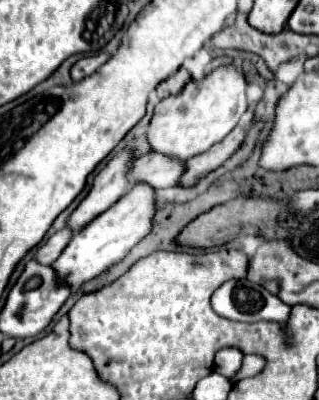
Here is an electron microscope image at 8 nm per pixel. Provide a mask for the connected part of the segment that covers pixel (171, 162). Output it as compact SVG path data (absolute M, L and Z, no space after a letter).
M147 153L133 163L133 183L145 181L155 189L175 187L187 171L187 165L179 157L167 157L165 153Z

